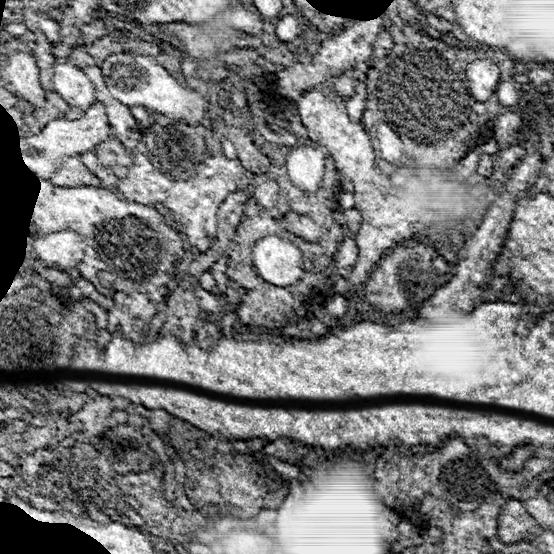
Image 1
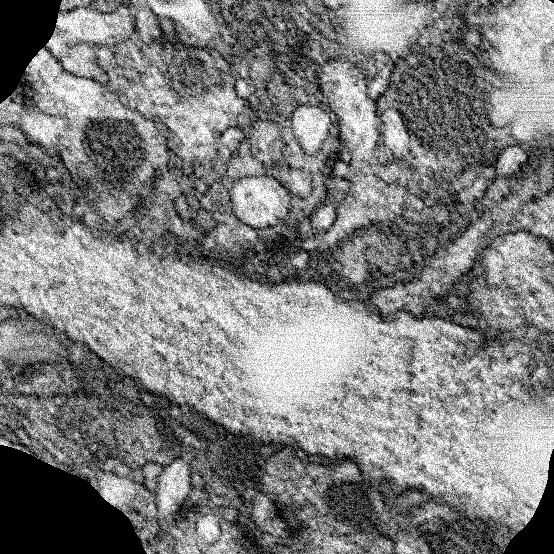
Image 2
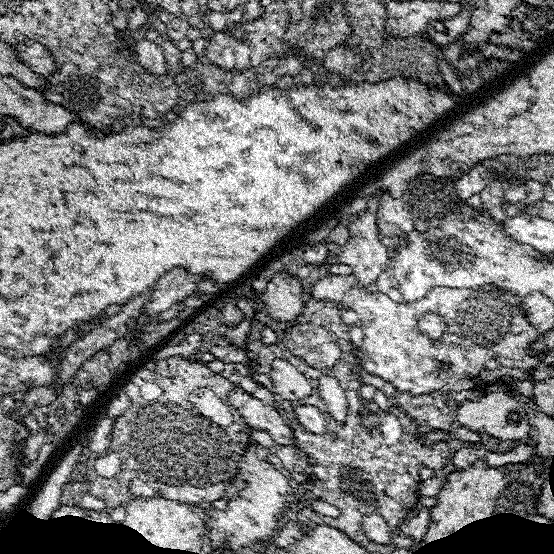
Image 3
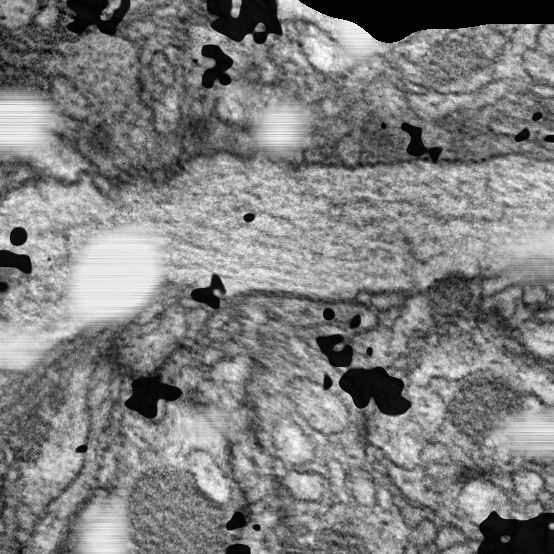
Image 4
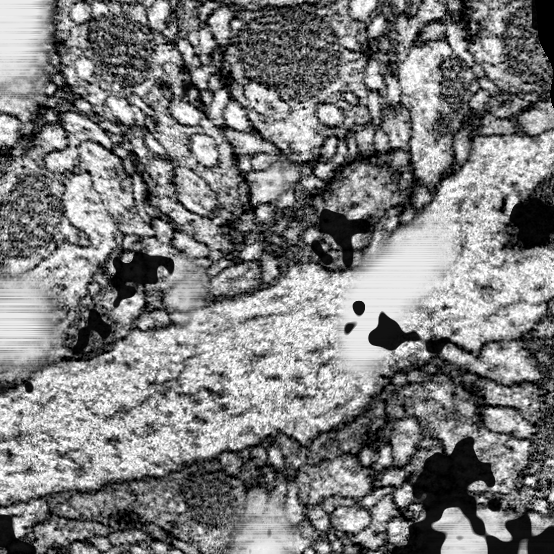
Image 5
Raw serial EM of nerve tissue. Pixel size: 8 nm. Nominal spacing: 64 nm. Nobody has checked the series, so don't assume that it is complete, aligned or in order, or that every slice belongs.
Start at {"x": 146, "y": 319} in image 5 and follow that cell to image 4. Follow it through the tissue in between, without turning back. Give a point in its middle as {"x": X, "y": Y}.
{"x": 384, "y": 302}

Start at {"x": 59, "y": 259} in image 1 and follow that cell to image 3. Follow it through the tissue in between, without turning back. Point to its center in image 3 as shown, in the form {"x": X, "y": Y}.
{"x": 545, "y": 236}

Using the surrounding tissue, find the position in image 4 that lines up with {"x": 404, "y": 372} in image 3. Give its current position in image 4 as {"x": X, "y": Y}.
{"x": 401, "y": 448}

